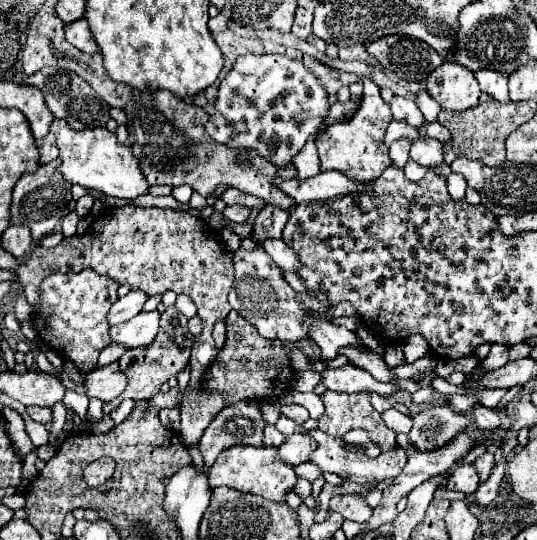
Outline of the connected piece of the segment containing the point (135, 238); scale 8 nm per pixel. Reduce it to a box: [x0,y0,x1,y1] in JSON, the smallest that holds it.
[17,203,233,447]

